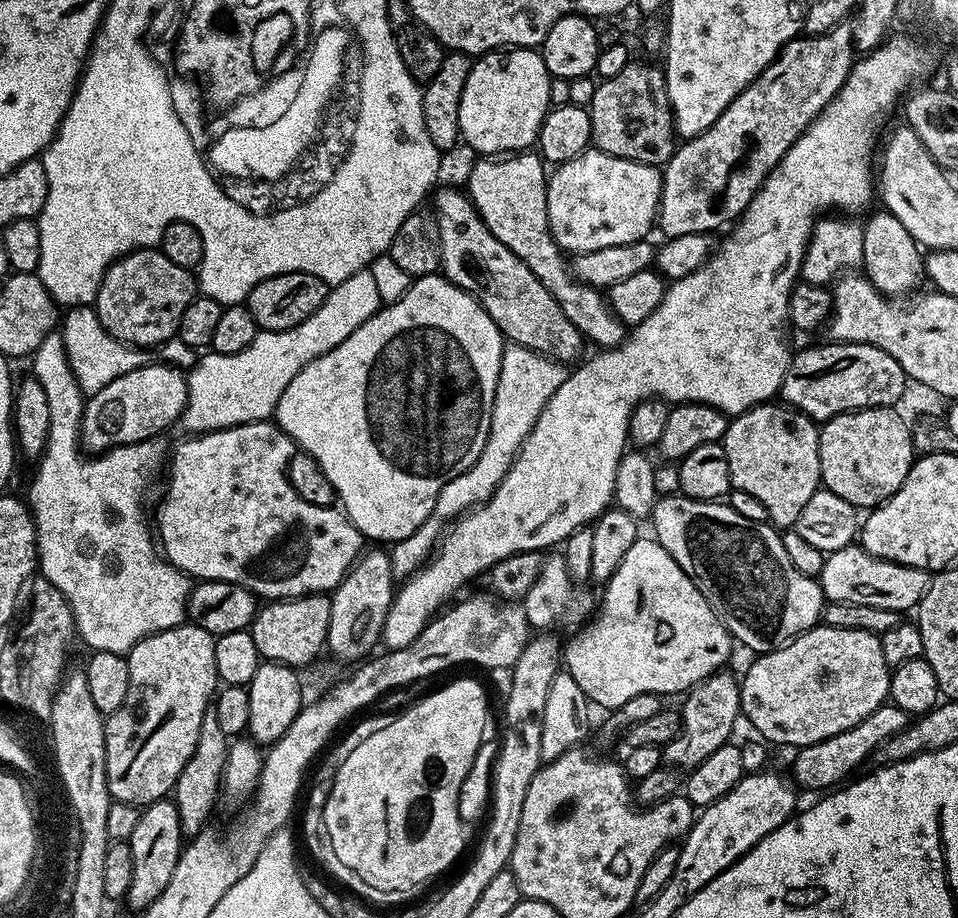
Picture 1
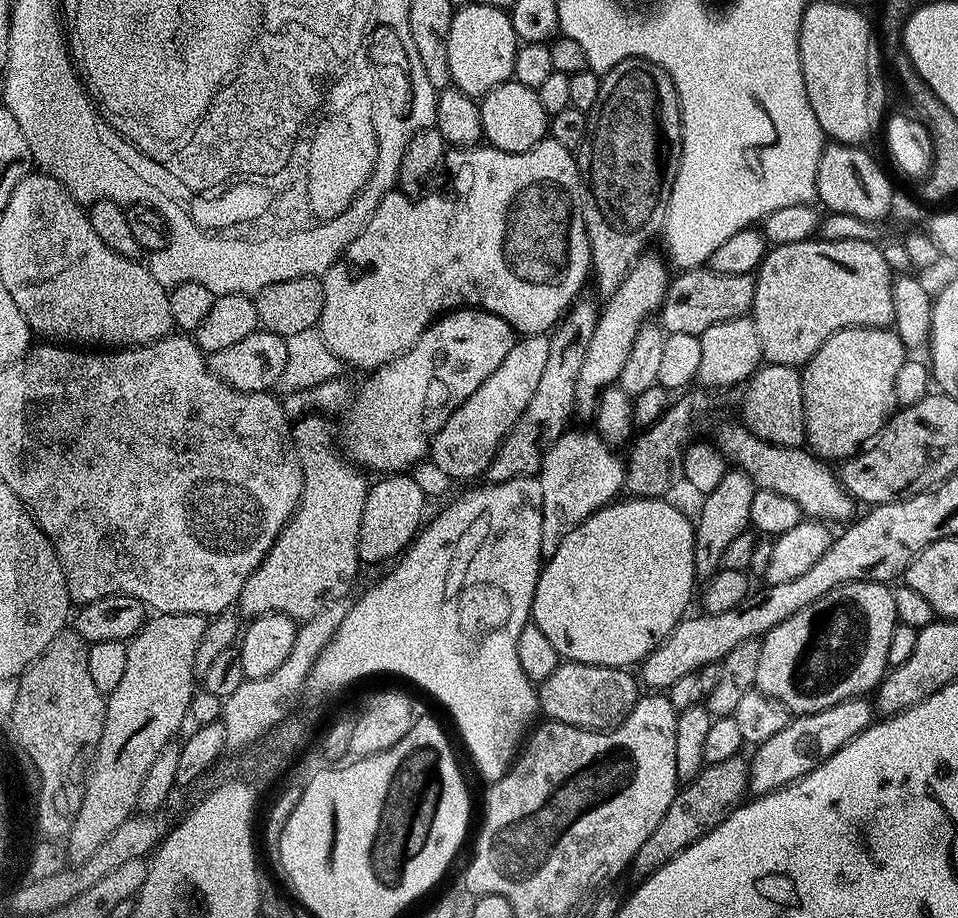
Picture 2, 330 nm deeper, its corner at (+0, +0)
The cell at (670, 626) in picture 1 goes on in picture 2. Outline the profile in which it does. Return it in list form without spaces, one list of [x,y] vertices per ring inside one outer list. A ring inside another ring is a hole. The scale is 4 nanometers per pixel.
[[[624,498],[619,502],[610,503],[596,511],[590,518],[582,521],[577,528],[570,530],[570,534],[566,534],[566,538],[558,546],[556,553],[547,557],[546,563],[540,569],[540,577],[536,583],[530,620],[531,623],[538,626],[538,630],[542,630],[542,634],[546,634],[546,638],[550,638],[554,650],[558,650],[558,654],[565,661],[576,660],[580,664],[601,664],[607,668],[628,668],[639,665],[644,657],[649,656],[674,631],[676,625],[685,619],[686,613],[689,611],[689,609],[687,610],[688,603],[692,600],[692,587],[698,584],[694,566],[694,538],[696,534],[693,521],[687,520],[674,505],[667,504],[668,502],[664,498],[659,500]]]

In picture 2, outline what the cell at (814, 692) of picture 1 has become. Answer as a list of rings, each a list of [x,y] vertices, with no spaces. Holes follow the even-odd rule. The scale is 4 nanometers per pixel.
[[[855,580],[838,586],[763,636],[756,688],[782,702],[793,714],[821,712],[843,700],[863,697],[871,693],[889,671],[890,634],[894,634],[897,623],[892,588],[887,583]]]

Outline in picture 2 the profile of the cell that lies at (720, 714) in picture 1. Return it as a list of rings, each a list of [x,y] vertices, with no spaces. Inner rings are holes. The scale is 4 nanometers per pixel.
[[[729,470],[703,497],[704,505],[700,508],[700,517],[695,517],[694,531],[694,566],[696,575],[701,581],[707,582],[712,576],[720,571],[726,550],[730,547],[730,542],[738,538],[738,534],[749,531],[750,528],[750,502],[754,502],[754,494],[757,486],[746,475],[739,470]]]

